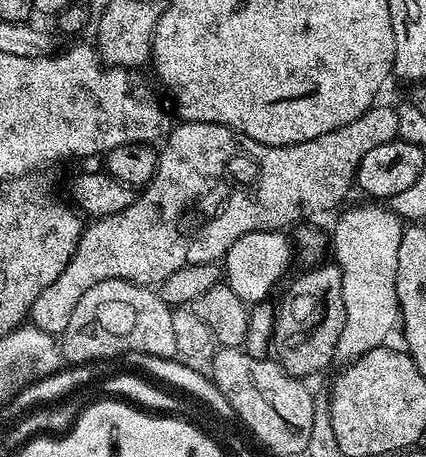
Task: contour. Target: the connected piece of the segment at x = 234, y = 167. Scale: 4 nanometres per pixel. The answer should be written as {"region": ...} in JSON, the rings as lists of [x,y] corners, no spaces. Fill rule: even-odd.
{"region":[[[374,104],[358,120],[350,120],[350,124],[334,128],[334,132],[289,146],[263,146],[228,126],[209,122],[181,121],[180,126],[173,125],[159,147],[156,171],[147,186],[122,212],[85,225],[70,264],[62,268],[62,276],[34,300],[31,325],[55,336],[63,335],[78,300],[94,284],[102,284],[102,280],[126,280],[152,288],[180,268],[203,262],[219,263],[238,236],[263,230],[284,232],[305,220],[315,219],[312,218],[315,214],[334,209],[347,196],[348,189],[353,189],[362,156],[378,148],[378,144],[397,141],[399,122],[395,109],[380,105]]]}

